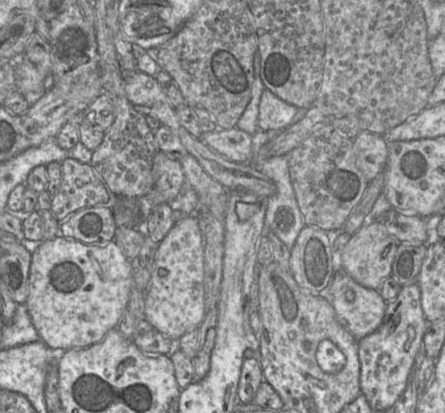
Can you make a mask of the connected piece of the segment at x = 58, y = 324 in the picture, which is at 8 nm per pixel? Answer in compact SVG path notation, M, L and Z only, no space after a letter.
M58 237L54 239L43 240L43 242L32 252L30 271L29 271L29 294L25 305L35 327L40 341L52 350L81 349L100 342L105 335L117 327L118 321L122 314L127 310L127 304L131 289L135 285L132 276L132 267L130 260L125 257L119 246L114 242L106 245L86 245L72 238Z

